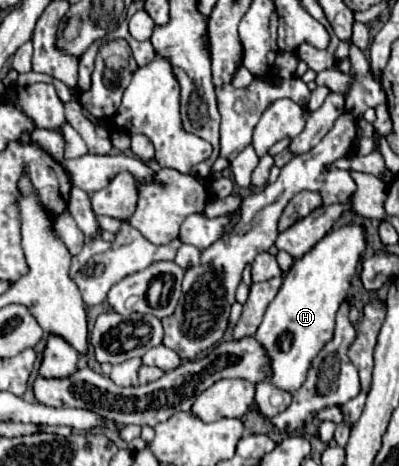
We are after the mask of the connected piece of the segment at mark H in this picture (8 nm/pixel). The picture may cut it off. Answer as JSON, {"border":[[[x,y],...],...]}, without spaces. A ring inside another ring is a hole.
{"border":[[[353,225],[339,227],[297,259],[283,277],[283,285],[269,303],[255,333],[255,339],[263,345],[271,365],[267,381],[277,389],[295,393],[303,385],[313,357],[333,337],[335,313],[351,291],[351,277],[355,275],[361,253],[365,251],[365,241],[365,229]]]}

